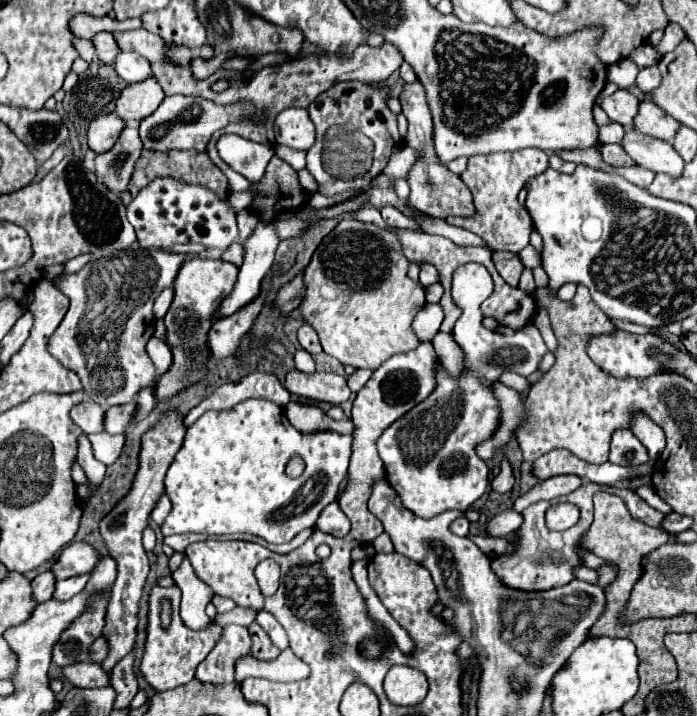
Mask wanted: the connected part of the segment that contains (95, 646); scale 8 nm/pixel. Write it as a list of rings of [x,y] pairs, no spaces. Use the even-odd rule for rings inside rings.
[[[98,637],[98,639],[92,643],[92,647],[88,649],[88,657],[90,657],[90,661],[94,661],[94,663],[100,663],[100,661],[106,657],[106,639],[104,639],[104,637]]]

